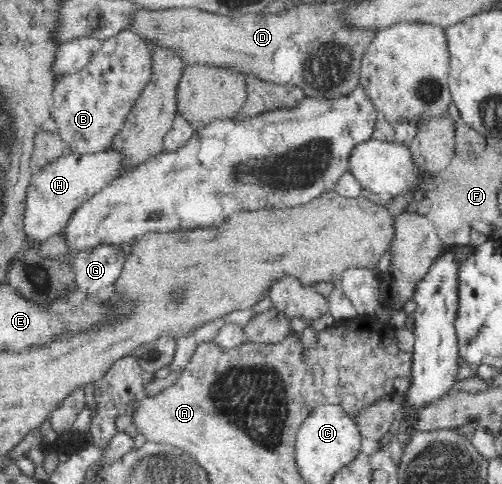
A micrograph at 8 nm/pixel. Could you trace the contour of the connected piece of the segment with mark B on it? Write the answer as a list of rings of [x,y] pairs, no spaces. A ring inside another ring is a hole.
[[[127,28],[104,40],[101,48],[82,69],[61,77],[53,94],[55,104],[51,106],[51,116],[57,124],[61,138],[70,146],[72,152],[96,153],[111,147],[115,136],[123,130],[127,116],[149,80],[151,64],[147,42],[139,33]]]

